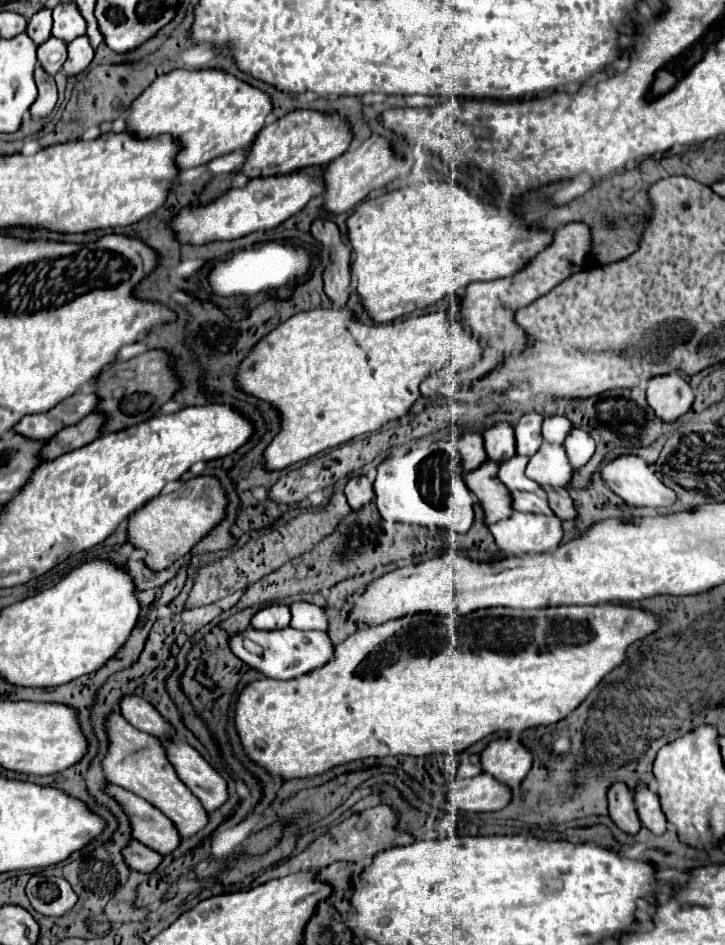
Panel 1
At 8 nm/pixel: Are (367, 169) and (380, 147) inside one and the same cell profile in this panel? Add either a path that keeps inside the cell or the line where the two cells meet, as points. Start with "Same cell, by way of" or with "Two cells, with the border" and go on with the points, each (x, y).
Same cell, by way of (371, 156)

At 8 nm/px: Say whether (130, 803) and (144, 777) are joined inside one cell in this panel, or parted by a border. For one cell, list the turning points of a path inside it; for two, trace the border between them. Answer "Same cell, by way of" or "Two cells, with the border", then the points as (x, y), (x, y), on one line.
Two cells, with the border (109, 783), (135, 793), (135, 795), (151, 803), (153, 807), (160, 809), (173, 822), (180, 836)

